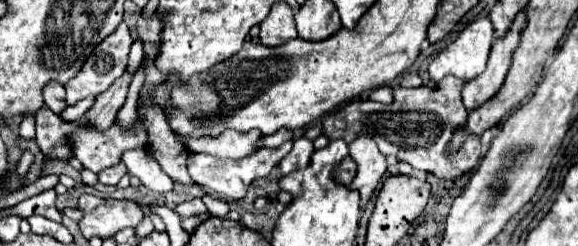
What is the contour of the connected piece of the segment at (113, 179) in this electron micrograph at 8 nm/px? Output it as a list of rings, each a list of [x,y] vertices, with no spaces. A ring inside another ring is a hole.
[[[117,163],[117,165],[113,165],[109,169],[103,169],[99,173],[99,183],[103,183],[103,185],[117,185],[125,173],[127,173],[127,167],[123,163]]]

